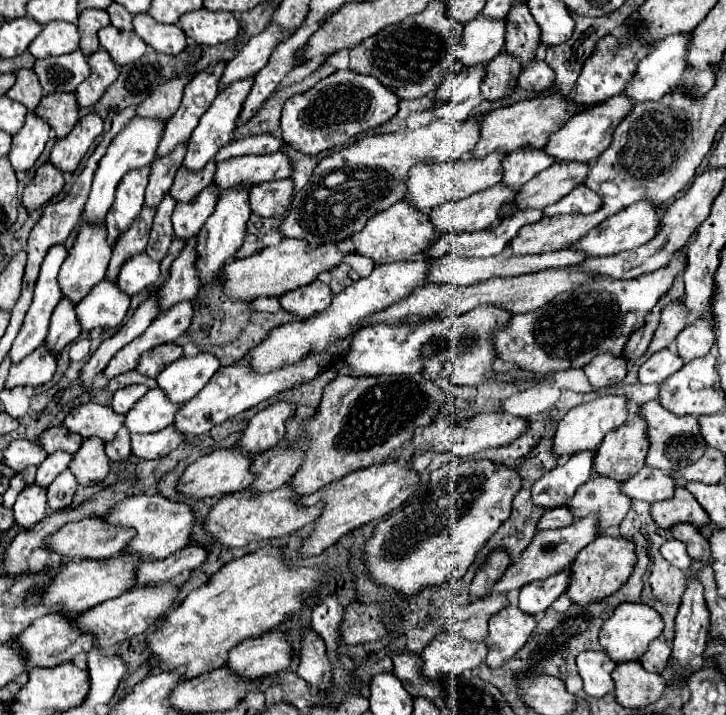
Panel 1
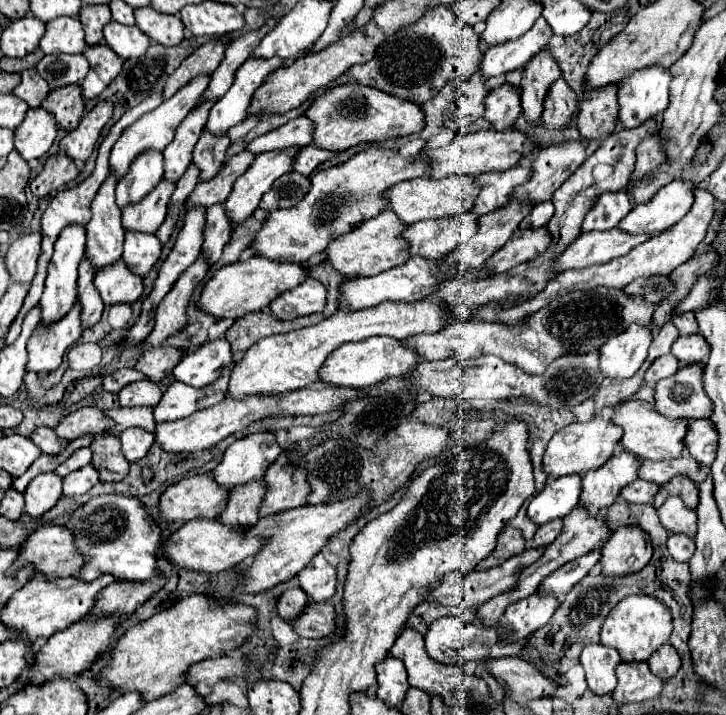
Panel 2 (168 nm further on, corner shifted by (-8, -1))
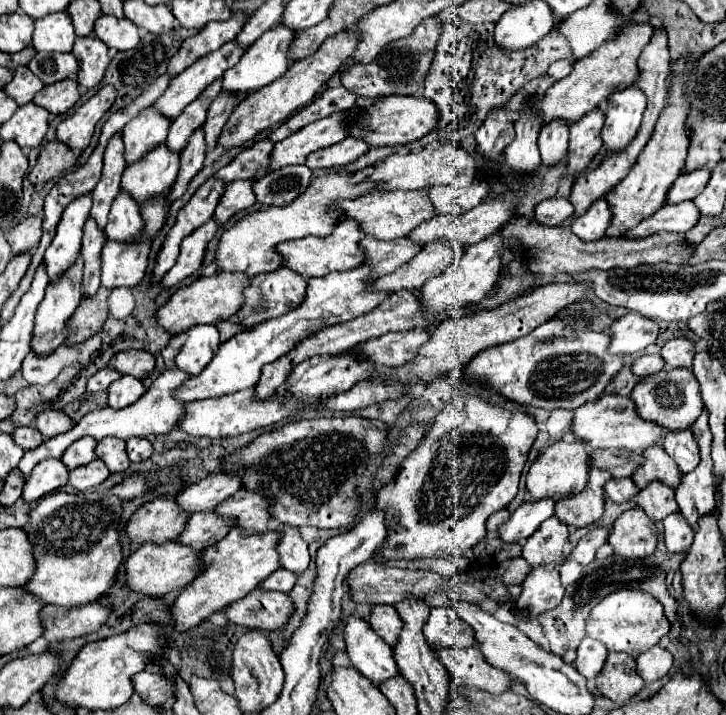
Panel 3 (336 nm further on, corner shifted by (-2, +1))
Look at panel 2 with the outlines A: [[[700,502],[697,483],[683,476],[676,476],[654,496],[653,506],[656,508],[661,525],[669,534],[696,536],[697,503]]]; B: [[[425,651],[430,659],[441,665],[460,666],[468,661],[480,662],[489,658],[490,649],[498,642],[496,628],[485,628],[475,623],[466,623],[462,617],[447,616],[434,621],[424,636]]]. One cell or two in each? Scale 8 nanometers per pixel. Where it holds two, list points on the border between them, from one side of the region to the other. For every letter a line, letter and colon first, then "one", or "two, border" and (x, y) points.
A: two, border (656, 509), (670, 495), (674, 495), (688, 508), (695, 510)
B: one

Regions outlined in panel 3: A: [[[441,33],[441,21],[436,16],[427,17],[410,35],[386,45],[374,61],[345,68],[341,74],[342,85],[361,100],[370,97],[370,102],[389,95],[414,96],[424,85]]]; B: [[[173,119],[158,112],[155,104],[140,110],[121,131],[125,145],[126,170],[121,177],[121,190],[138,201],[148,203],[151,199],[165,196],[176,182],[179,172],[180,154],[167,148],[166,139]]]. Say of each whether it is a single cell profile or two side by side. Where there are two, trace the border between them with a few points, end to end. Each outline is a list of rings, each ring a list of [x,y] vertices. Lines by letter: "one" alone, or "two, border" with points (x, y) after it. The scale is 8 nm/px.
A: one
B: two, border (165, 140), (151, 148), (139, 159), (127, 164)

